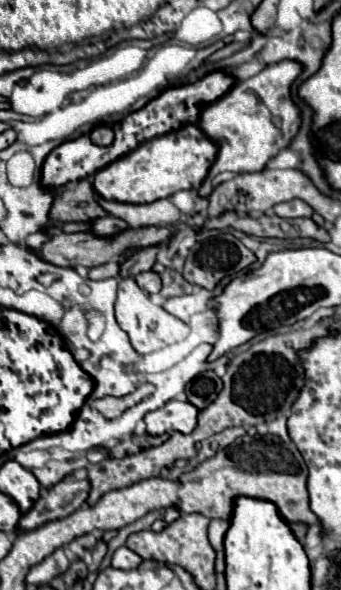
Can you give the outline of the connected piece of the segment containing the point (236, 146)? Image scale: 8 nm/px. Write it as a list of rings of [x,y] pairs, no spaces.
[[[280,61],[276,65],[268,65],[258,75],[238,81],[224,97],[220,97],[220,101],[216,101],[216,105],[208,105],[208,109],[200,113],[198,127],[204,129],[204,133],[220,147],[208,179],[198,190],[201,197],[207,198],[211,194],[210,179],[216,173],[262,171],[272,157],[292,143],[300,131],[302,115],[290,97],[290,87],[300,73],[302,65],[298,61]]]

